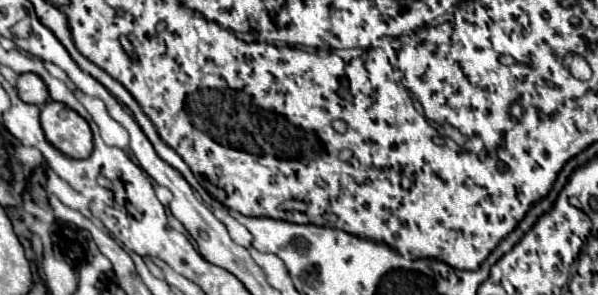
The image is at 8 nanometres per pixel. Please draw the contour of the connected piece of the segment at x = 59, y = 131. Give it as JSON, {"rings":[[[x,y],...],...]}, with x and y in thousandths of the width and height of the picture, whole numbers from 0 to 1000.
{"rings":[[[79,342],[69,376],[69,437],[75,471],[112,532],[142,539],[156,512],[156,458],[149,417],[109,356]]]}

